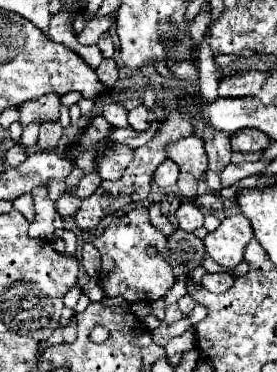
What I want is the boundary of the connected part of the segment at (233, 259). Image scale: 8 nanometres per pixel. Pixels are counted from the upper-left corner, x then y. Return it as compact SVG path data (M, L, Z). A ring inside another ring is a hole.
M238 213L226 217L220 227L204 237L206 251L224 269L232 271L244 259L244 247L254 237L250 221Z

